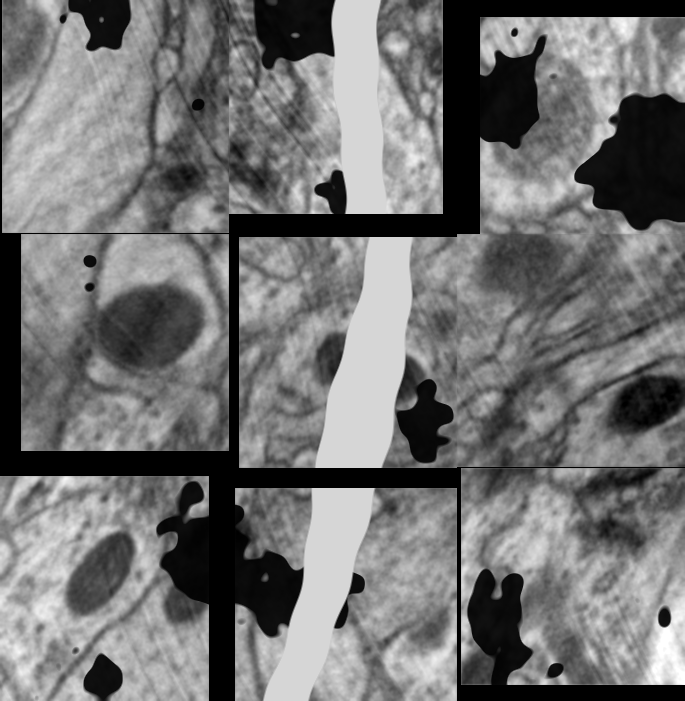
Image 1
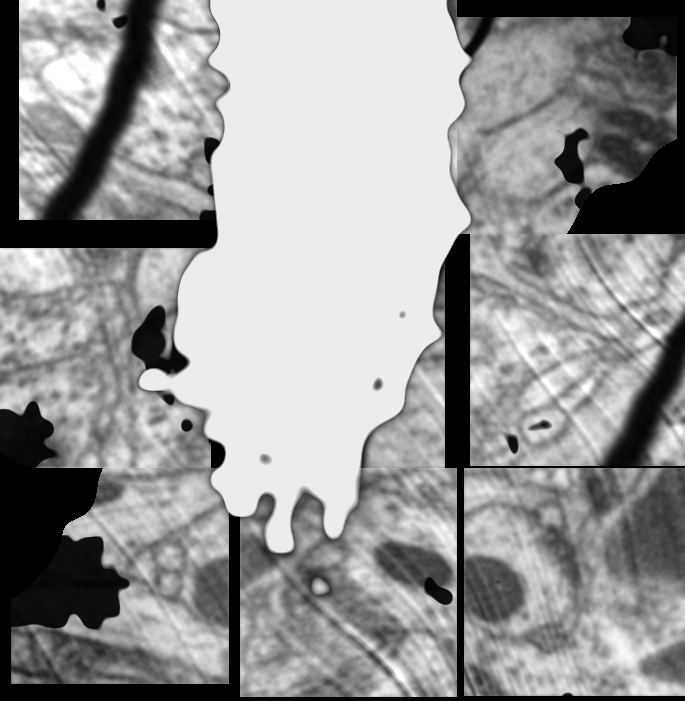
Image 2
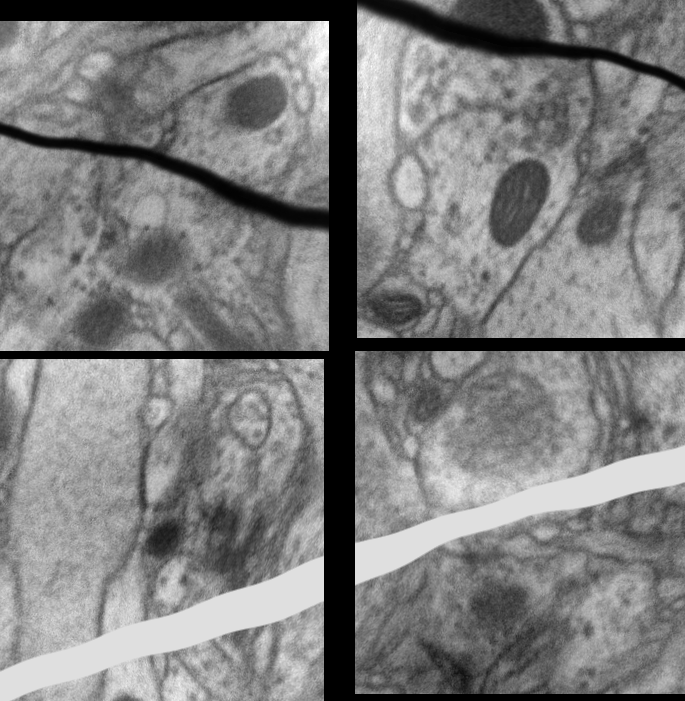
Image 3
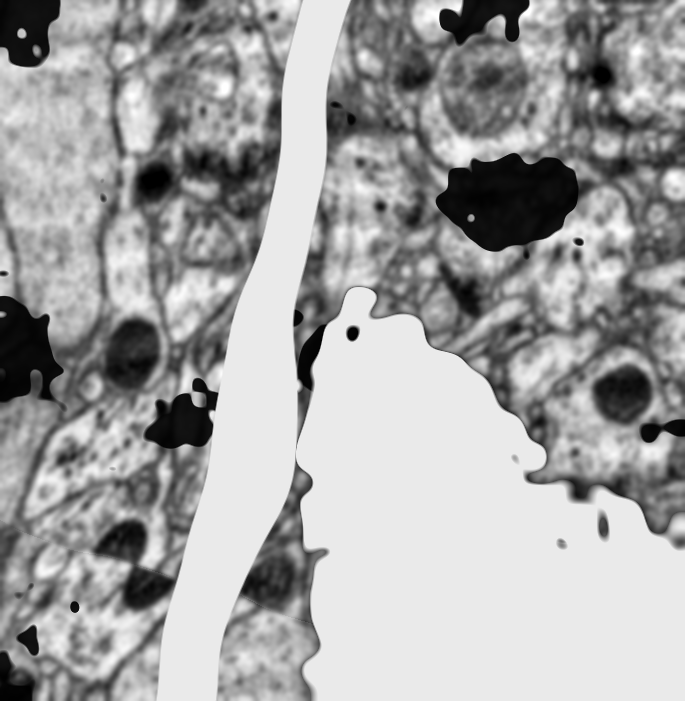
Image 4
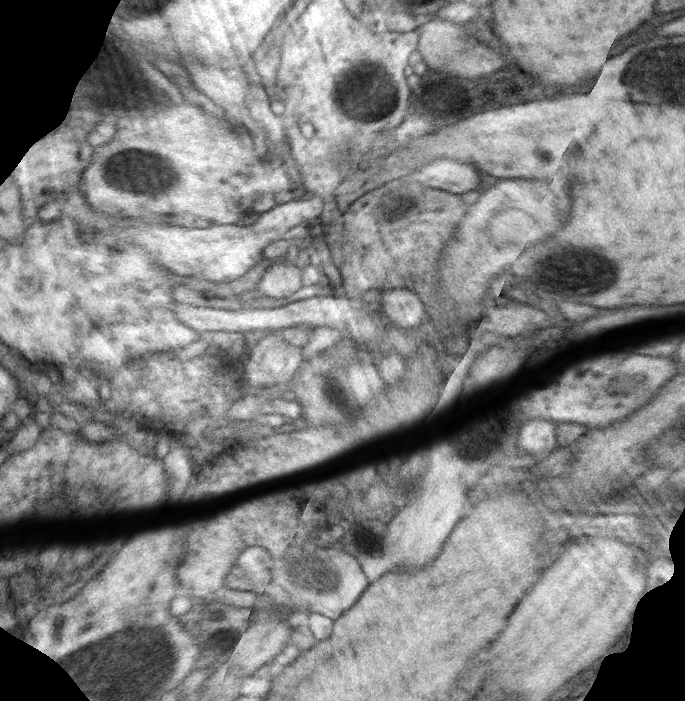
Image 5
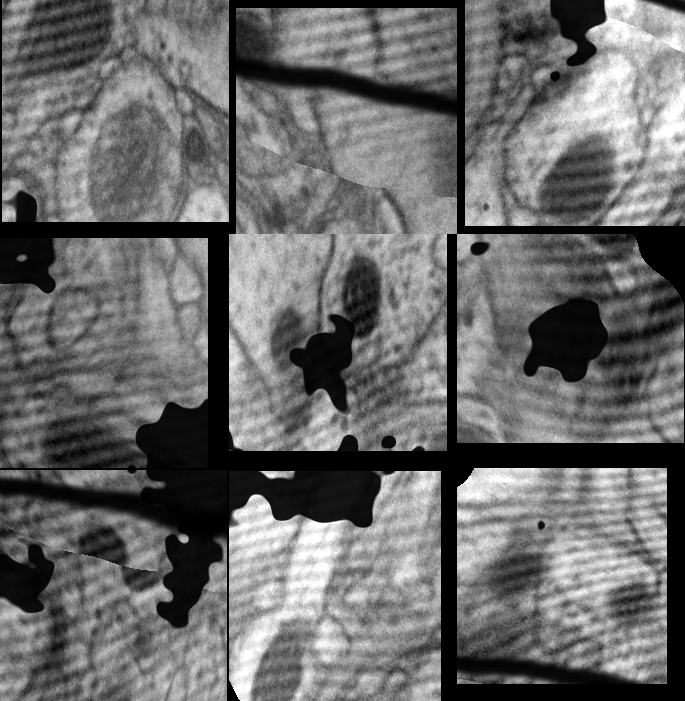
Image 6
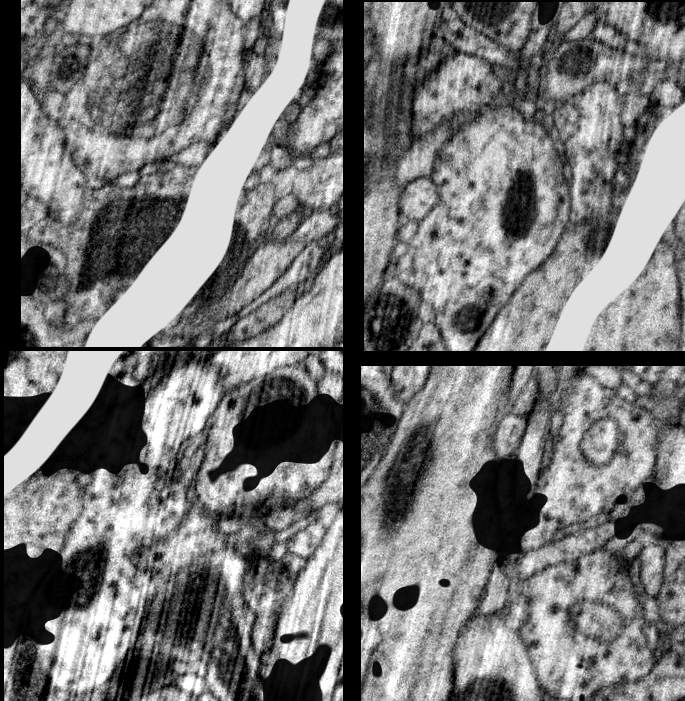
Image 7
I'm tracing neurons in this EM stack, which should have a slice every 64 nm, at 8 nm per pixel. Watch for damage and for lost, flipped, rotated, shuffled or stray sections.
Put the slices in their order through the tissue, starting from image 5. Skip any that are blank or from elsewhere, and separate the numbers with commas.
5, 4, 3, 1, 6, 7, 2

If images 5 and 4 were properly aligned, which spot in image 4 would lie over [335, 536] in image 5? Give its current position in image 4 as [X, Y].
[175, 151]

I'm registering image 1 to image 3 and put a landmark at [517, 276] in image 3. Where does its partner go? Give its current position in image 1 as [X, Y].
[90, 646]

